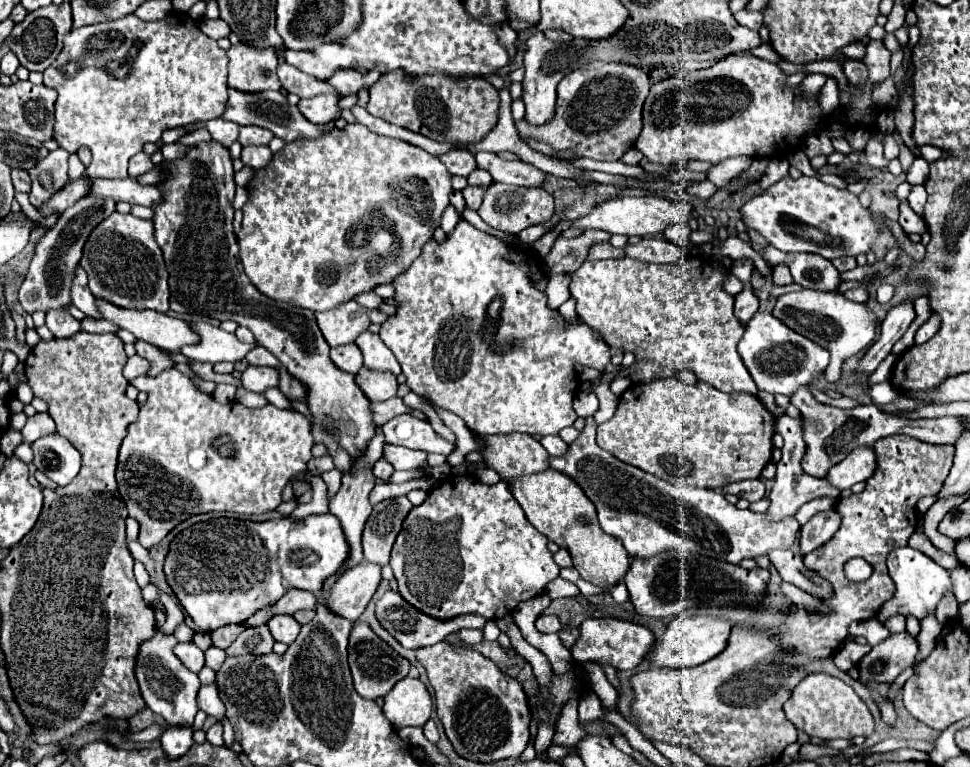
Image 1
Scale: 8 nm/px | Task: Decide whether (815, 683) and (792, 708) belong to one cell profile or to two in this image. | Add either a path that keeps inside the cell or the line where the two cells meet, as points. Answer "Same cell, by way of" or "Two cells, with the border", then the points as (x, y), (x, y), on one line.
Same cell, by way of (801, 693)

